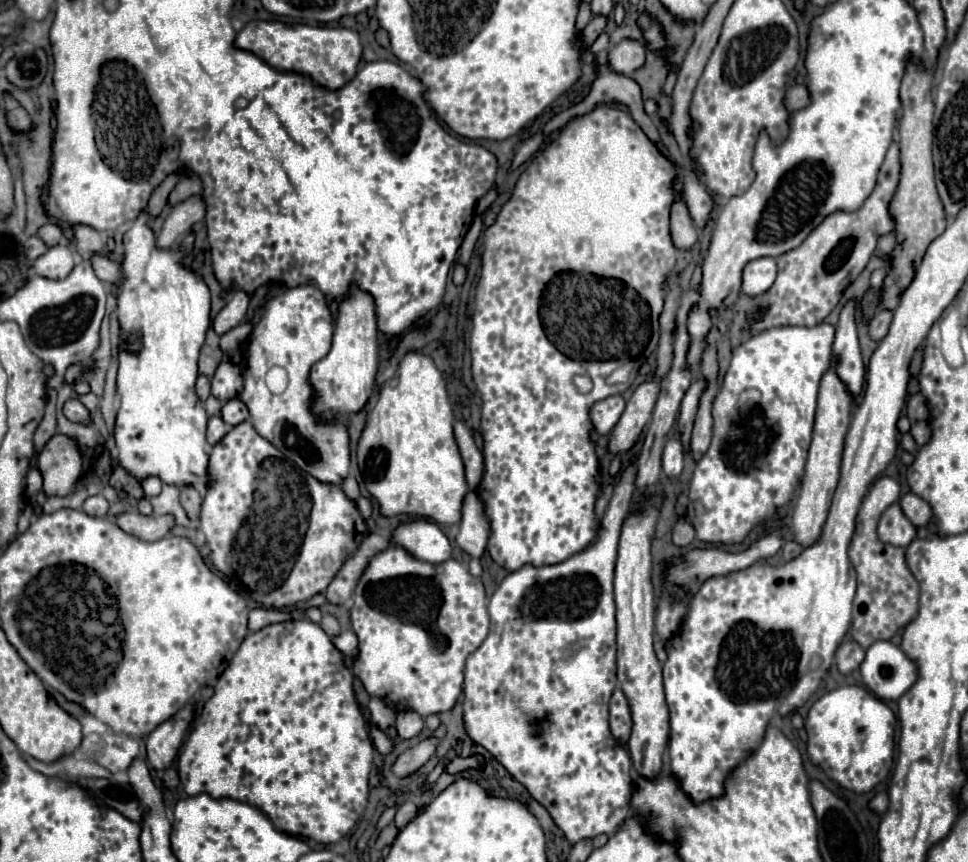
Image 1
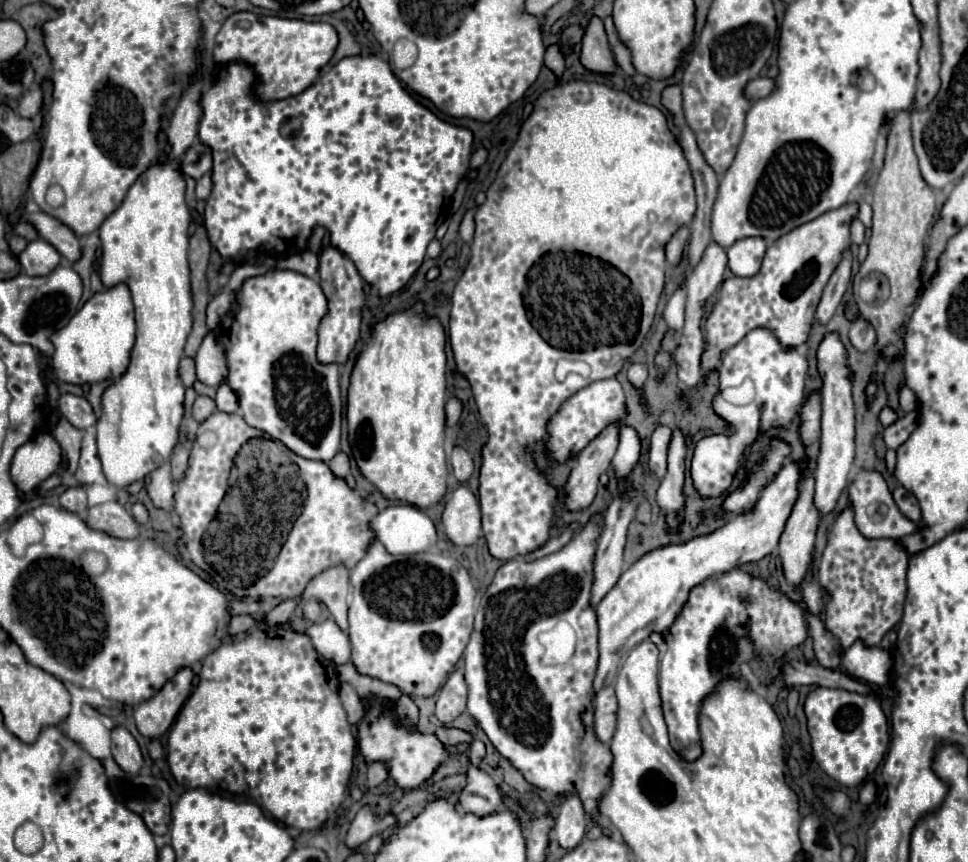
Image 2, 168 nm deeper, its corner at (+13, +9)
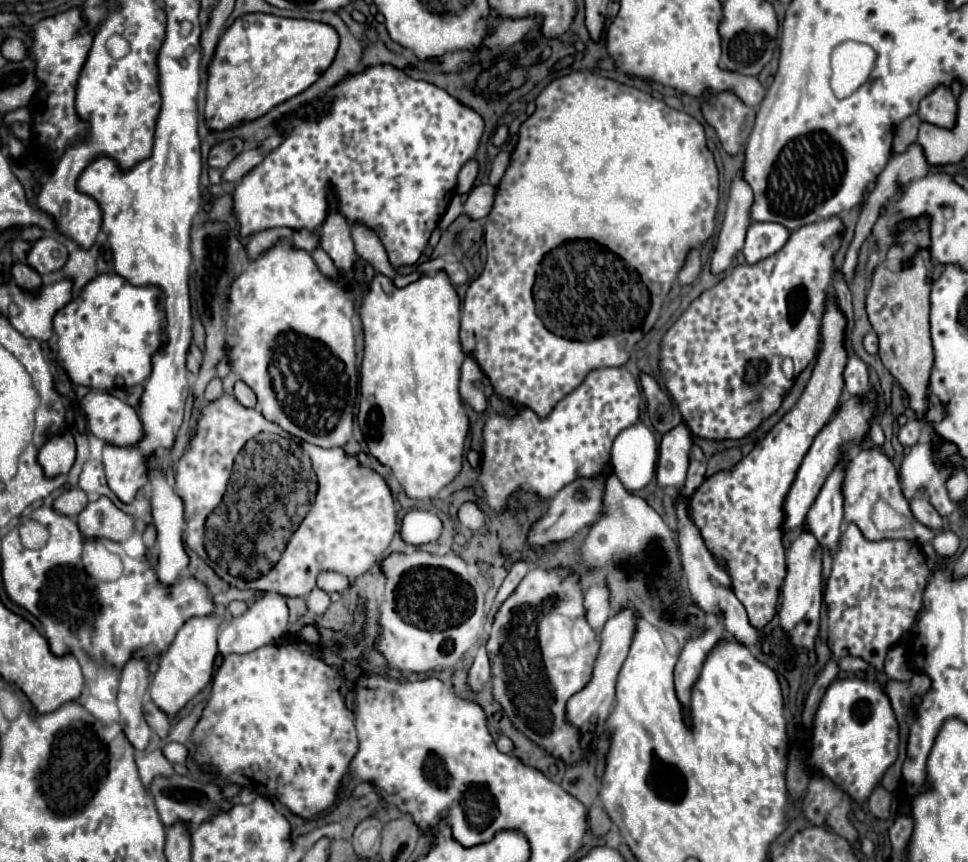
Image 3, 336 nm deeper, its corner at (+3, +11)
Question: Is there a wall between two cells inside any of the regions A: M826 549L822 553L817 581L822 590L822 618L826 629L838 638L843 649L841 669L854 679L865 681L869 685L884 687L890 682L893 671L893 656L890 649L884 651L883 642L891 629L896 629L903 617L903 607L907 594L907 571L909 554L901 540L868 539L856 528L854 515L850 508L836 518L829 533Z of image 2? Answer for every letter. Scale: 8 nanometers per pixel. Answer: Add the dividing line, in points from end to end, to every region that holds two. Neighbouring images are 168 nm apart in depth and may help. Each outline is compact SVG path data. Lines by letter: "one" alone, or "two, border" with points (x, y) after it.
A: two, border (881, 646), (867, 646), (861, 640), (856, 640), (843, 651)

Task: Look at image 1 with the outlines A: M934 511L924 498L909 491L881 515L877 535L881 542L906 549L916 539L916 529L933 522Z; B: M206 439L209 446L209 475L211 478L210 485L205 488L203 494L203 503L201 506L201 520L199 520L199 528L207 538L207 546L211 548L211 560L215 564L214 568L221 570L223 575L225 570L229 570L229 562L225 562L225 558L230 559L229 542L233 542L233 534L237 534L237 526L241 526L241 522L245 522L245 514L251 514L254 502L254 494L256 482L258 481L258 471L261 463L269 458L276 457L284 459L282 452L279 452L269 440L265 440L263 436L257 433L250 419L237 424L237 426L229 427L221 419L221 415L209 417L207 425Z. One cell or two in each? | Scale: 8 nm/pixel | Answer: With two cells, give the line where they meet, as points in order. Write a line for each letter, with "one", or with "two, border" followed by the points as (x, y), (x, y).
A: two, border (898, 502), (899, 509), (917, 527)
B: two, border (230, 427), (224, 436), (209, 448)

